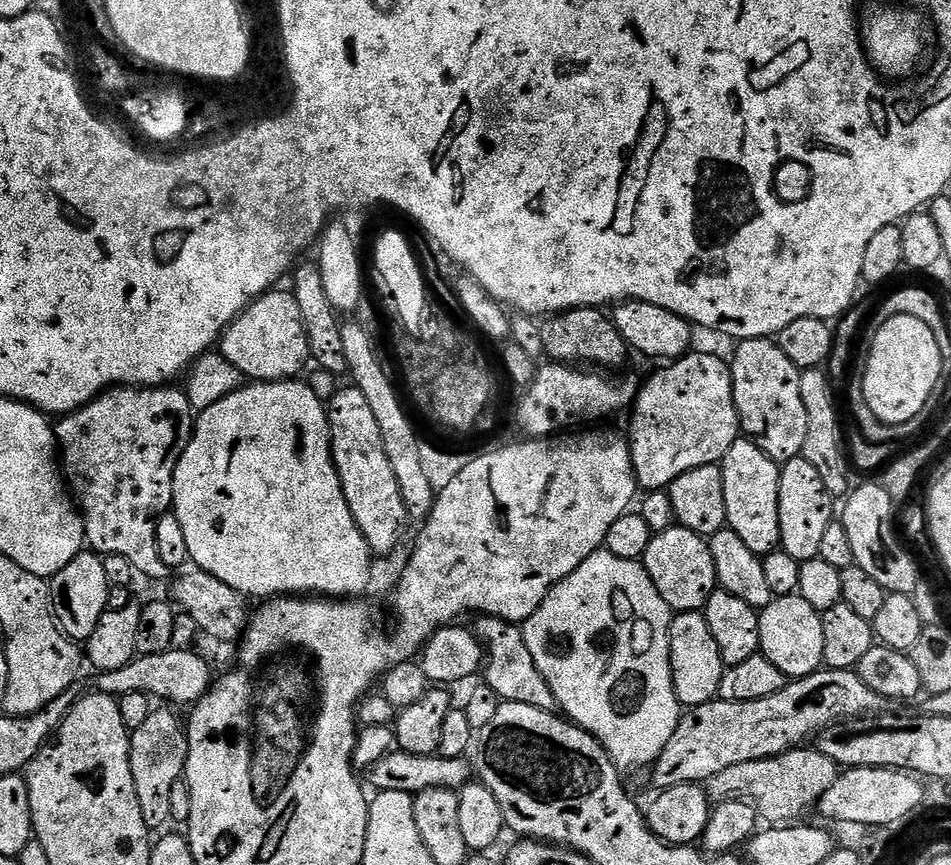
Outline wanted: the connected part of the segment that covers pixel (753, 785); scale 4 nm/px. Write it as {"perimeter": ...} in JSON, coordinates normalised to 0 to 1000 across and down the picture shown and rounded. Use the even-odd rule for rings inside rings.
{"perimeter":[[[842,862],[833,865],[830,869],[823,869],[817,874],[807,874],[793,881],[776,881],[776,886],[767,886],[764,890],[759,890],[751,901],[743,903],[742,914],[746,926],[750,931],[759,927],[780,927],[784,926],[795,934],[795,942],[800,949],[803,948],[808,955],[829,955],[840,949],[840,943],[845,943],[850,938],[857,935],[861,931],[862,924],[869,913],[877,909],[881,896],[881,886],[869,872],[864,872],[857,862]]]}

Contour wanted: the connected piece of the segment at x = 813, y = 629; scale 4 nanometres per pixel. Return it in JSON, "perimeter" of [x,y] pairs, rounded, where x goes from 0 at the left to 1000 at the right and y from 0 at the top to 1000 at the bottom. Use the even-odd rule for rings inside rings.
{"perimeter":[[[839,687],[836,689],[818,689],[813,691],[810,701],[798,704],[799,709],[799,754],[810,765],[814,765],[814,770],[818,770],[818,775],[822,775],[825,783],[840,784],[851,782],[854,777],[863,776],[866,766],[866,757],[864,756],[864,711],[856,705],[856,701],[852,701],[852,696],[848,696],[848,691],[843,691]]]}

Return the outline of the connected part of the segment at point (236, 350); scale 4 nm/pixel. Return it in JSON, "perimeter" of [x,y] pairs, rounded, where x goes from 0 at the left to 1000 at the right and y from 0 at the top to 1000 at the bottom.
{"perimeter":[[[287,335],[279,338],[277,342],[266,347],[260,358],[249,368],[240,383],[231,391],[229,406],[238,414],[262,440],[281,442],[283,439],[306,439],[317,434],[323,421],[326,421],[326,408],[324,405],[324,387],[318,372],[318,358],[313,358],[313,349],[308,345],[306,336]]]}

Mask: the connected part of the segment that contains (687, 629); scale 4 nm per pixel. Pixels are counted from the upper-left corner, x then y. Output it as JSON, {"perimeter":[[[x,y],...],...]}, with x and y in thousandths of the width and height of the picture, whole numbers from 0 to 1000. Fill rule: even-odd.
{"perimeter":[[[739,706],[716,708],[708,711],[702,736],[707,787],[716,815],[727,821],[733,818],[735,814],[744,814],[754,808],[763,769],[759,756],[755,756],[755,742],[751,742],[751,733],[747,733],[747,724],[742,724]]]}

